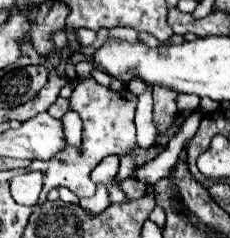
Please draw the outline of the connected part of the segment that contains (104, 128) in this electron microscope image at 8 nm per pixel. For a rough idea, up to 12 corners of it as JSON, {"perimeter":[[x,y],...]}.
{"perimeter":[[93,78],[77,84],[69,108],[83,120],[79,148],[43,170],[49,190],[95,194],[91,170],[105,156],[137,150],[137,96]]}

